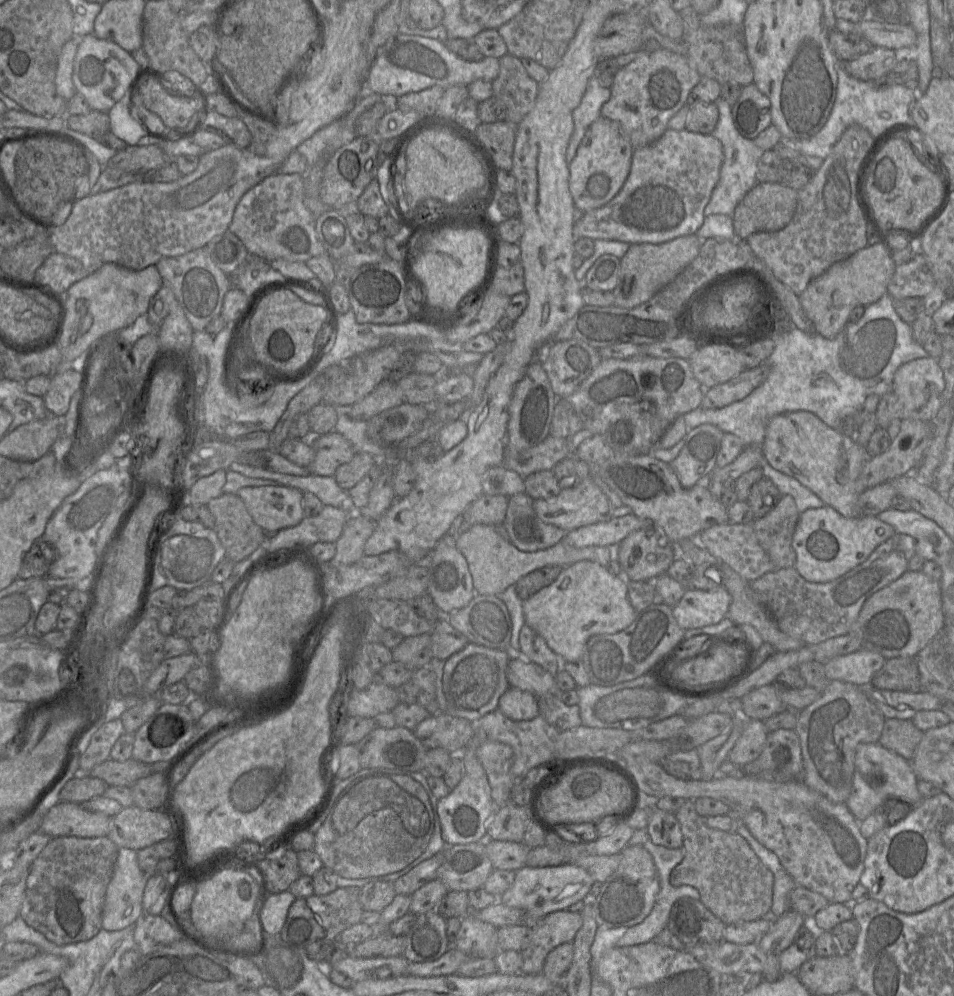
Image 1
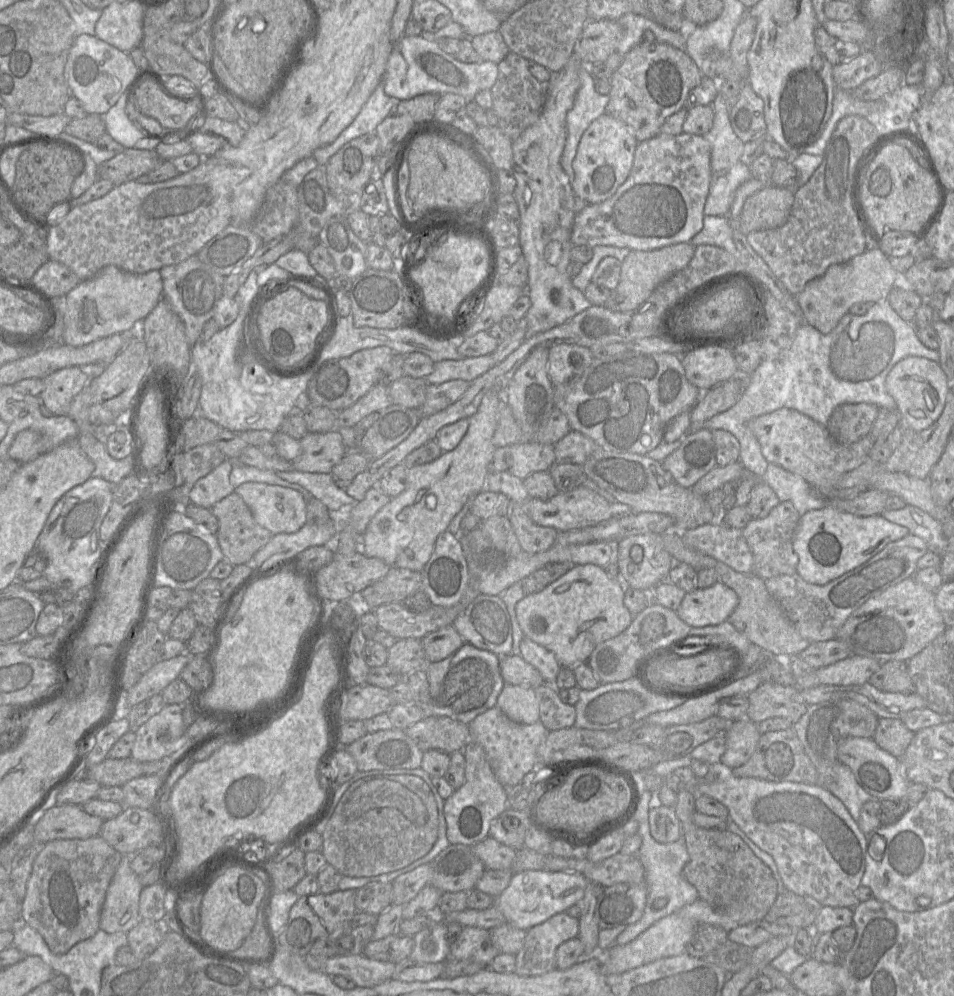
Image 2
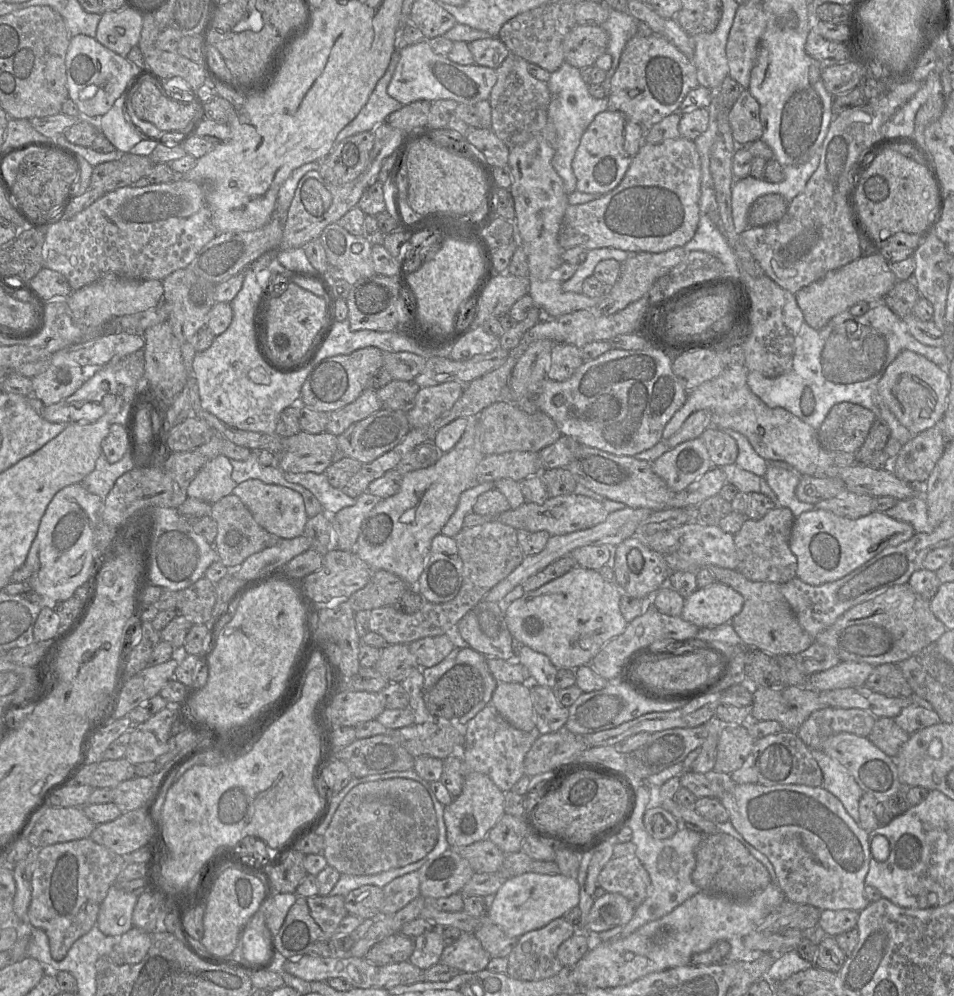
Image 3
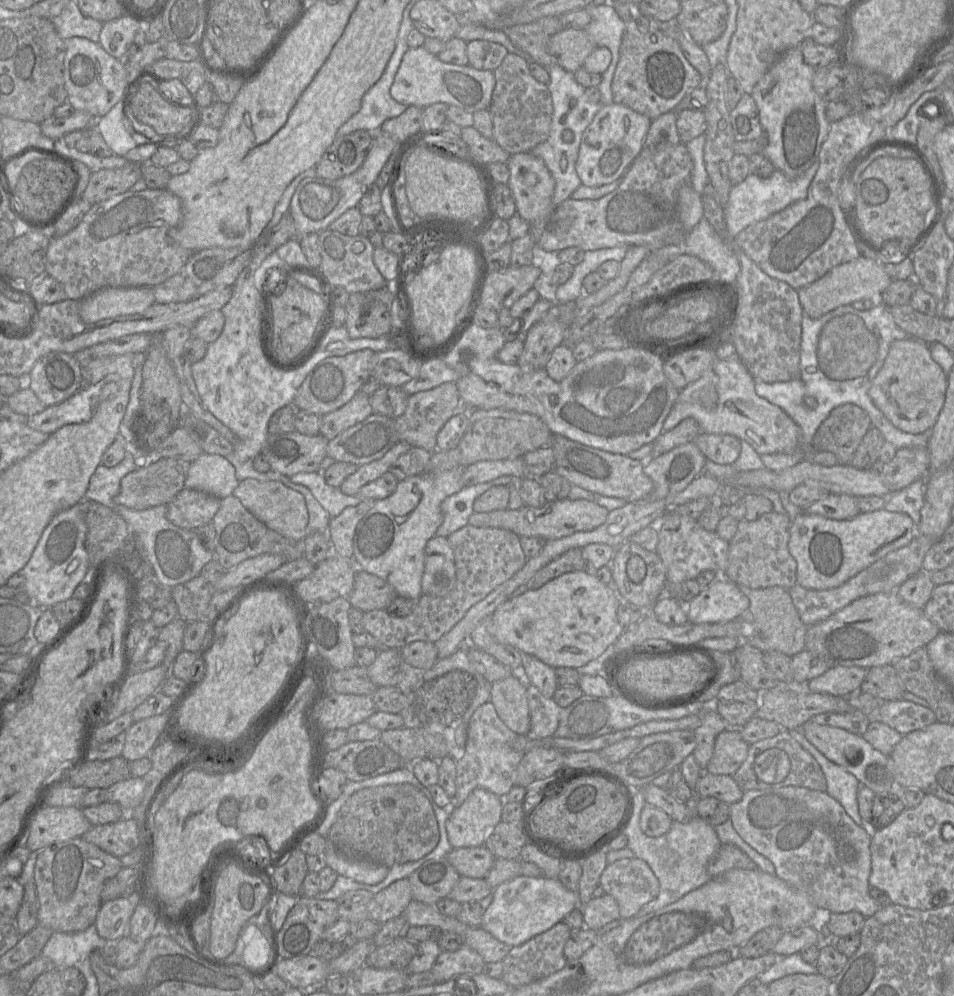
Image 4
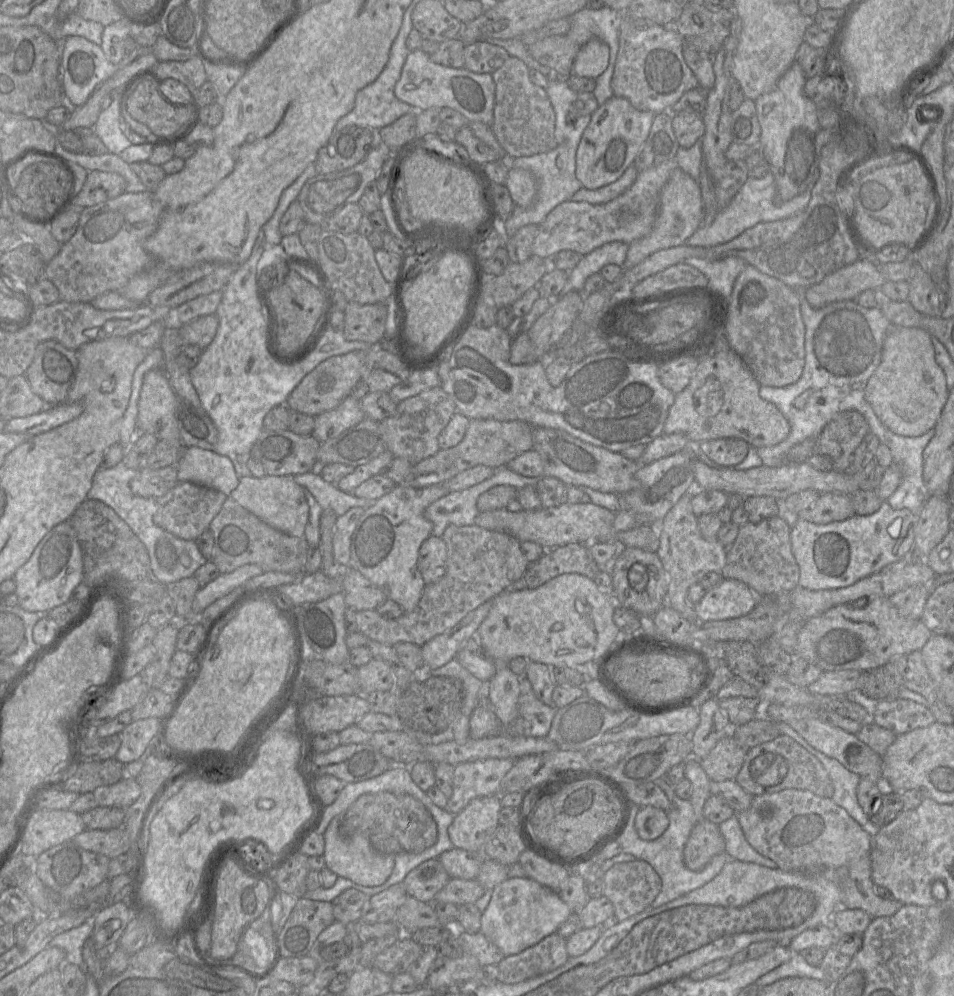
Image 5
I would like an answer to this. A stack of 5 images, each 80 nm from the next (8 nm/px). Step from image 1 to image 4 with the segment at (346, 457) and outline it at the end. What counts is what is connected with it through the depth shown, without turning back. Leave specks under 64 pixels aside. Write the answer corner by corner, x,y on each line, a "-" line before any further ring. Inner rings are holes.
298,431
269,434
260,455
269,463
271,470
288,478
297,473
316,472
323,459
327,456
326,448
329,440
322,435
308,436

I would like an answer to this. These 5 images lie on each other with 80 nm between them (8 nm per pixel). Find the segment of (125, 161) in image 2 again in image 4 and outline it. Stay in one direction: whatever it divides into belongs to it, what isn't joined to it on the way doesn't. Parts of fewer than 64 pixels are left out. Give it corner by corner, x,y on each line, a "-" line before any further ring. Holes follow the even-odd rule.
128,163
121,168
94,171
81,198
93,205
130,190
141,178
141,164
135,163

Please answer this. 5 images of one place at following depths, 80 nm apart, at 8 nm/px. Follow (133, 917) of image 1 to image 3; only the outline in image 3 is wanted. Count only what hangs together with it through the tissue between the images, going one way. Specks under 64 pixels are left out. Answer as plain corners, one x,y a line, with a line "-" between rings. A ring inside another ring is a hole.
113,884
104,898
97,918
97,927
107,936
120,937
133,926
132,914
137,894
126,892

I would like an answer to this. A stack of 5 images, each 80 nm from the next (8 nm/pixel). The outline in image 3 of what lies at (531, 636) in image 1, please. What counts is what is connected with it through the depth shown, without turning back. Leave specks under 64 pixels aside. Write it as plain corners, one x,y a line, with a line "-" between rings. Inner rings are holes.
524,645
520,647
517,661
527,669
531,684
558,689
556,688
558,668
545,654

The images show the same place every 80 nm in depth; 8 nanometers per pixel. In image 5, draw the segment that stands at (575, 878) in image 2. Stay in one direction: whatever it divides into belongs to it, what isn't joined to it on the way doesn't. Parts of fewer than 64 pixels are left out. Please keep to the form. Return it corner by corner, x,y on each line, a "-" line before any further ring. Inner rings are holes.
529,877
507,878
492,890
491,900
482,912
480,932
506,956
518,954
558,931
560,925
573,913
556,893

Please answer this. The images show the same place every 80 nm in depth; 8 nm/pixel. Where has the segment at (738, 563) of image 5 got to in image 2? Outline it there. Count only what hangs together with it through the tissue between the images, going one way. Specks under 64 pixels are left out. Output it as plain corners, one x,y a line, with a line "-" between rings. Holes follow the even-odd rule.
790,501
780,502
761,519
751,519
742,529
743,536
753,555
753,574
766,580
780,575
797,573
798,556
793,550
793,537
800,515

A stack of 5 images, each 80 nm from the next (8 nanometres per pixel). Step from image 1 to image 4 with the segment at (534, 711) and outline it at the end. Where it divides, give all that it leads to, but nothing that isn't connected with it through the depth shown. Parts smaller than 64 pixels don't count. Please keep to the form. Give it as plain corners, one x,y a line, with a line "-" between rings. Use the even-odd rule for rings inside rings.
514,673
491,684
490,702
505,725
518,735
530,734
527,682

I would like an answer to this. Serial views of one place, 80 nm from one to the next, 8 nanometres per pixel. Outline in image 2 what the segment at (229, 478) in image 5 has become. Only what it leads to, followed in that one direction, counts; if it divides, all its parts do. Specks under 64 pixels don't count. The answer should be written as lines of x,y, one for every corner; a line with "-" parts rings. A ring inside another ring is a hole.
225,459
206,476
198,479
190,491
190,503
211,509
217,502
234,492
229,475
232,465

